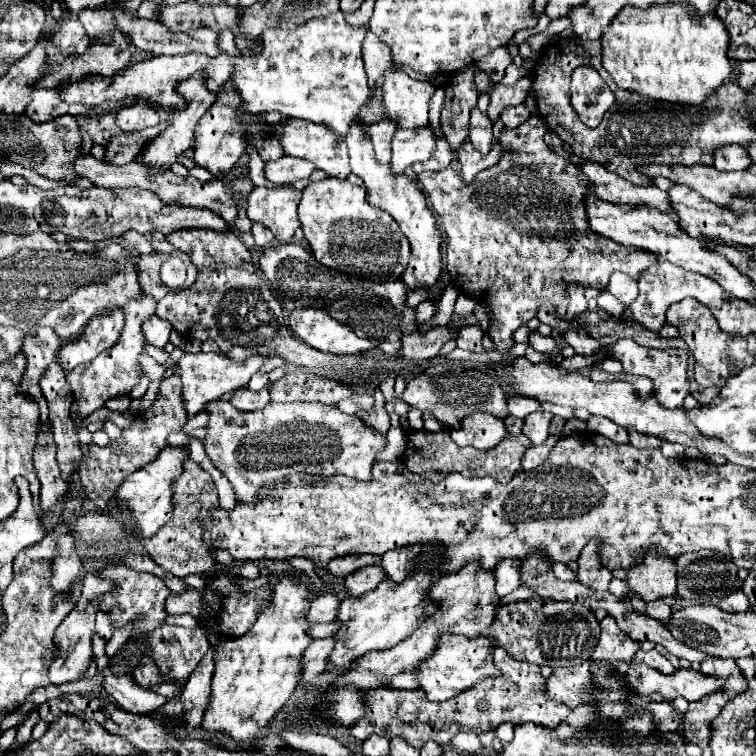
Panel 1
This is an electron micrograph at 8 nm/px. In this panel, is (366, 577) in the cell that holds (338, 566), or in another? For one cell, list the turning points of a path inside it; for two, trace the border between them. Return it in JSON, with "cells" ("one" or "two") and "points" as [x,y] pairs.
{"cells":"two","points":[[342,578],[348,576],[349,574],[352,574],[354,571],[357,571],[358,569],[364,568],[365,566],[381,565]]}

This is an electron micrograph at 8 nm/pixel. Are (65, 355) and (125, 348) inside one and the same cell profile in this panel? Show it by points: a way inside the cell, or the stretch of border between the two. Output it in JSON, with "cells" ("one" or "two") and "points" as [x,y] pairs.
{"cells":"two","points":[[91,361],[94,360],[94,357],[100,356],[103,352],[109,351],[111,348],[113,348],[113,346],[117,343],[117,340]]}

